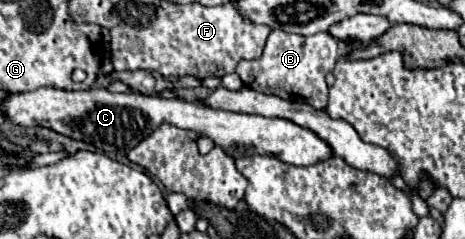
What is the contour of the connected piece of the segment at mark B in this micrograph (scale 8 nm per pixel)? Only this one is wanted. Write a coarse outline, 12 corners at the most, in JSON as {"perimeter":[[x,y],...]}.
{"perimeter":[[272,30],[236,74],[264,94],[322,110],[338,42]]}

